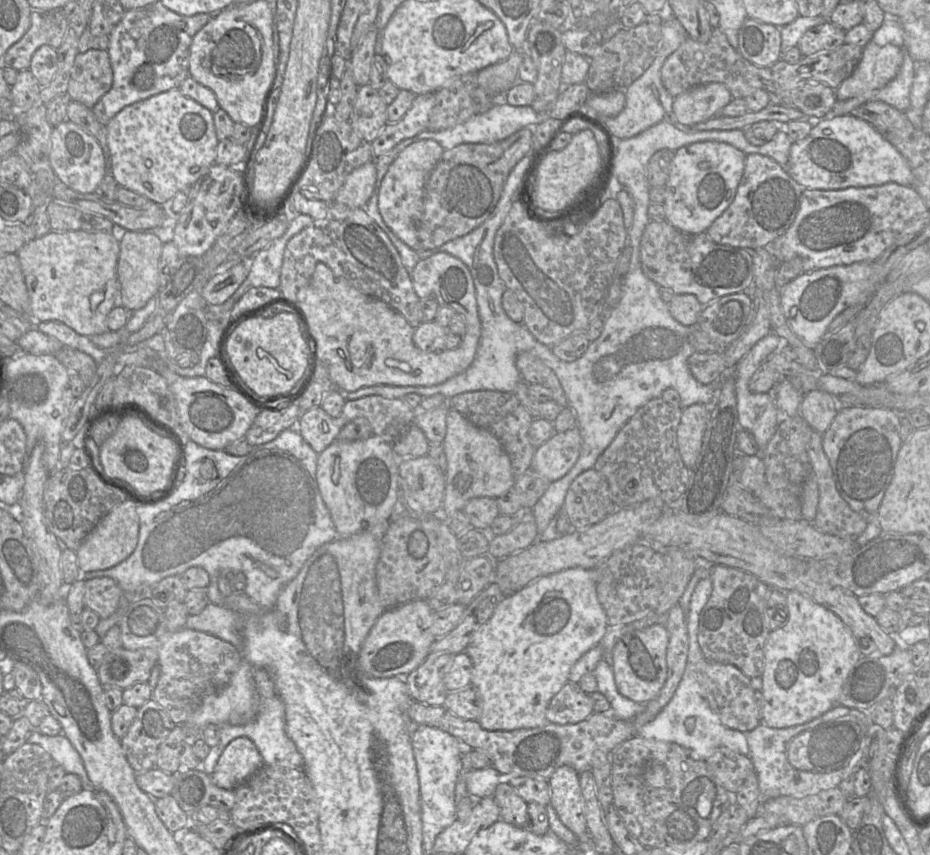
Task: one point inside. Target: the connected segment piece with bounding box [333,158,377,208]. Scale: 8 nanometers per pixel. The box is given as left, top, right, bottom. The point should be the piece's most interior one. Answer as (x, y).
(358, 186)

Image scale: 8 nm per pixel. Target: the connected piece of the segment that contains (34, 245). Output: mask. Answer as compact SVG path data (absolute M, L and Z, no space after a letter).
M50 231L23 245L16 254L29 294L28 318L35 322L60 321L85 336L108 332L107 316L114 306L120 305L117 277L119 232Z

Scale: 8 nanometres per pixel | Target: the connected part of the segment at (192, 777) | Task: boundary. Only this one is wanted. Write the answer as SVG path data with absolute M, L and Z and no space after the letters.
M179 767L172 774L171 796L186 813L192 813L203 806L213 806L230 811L236 802L234 790L216 786L211 776L196 770Z

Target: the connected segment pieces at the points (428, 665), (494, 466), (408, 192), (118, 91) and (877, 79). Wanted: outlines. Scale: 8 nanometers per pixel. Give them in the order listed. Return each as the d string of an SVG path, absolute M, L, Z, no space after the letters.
M431 653L412 672L404 676L409 693L418 703L442 706L448 695L443 682L444 669L453 659L450 653Z
M449 409L447 413L446 426L446 435L442 442L447 460L446 485L441 510L442 517L449 517L456 511L463 510L465 504L472 498L490 497L496 499L515 484L510 458L497 437L486 429L476 426L454 409Z
M420 140L407 146L390 164L378 188L378 210L392 232L414 251L422 251L417 236L417 220L423 208L426 181L444 149L434 140Z
M160 1L126 10L109 34L107 51L113 69L113 83L111 89L91 108L97 119L107 125L126 106L178 88L190 75L189 56L193 37L215 15L181 15L168 9Z
M870 41L852 74L835 90L837 100L846 101L886 86L897 76L904 52L893 44L879 46Z

